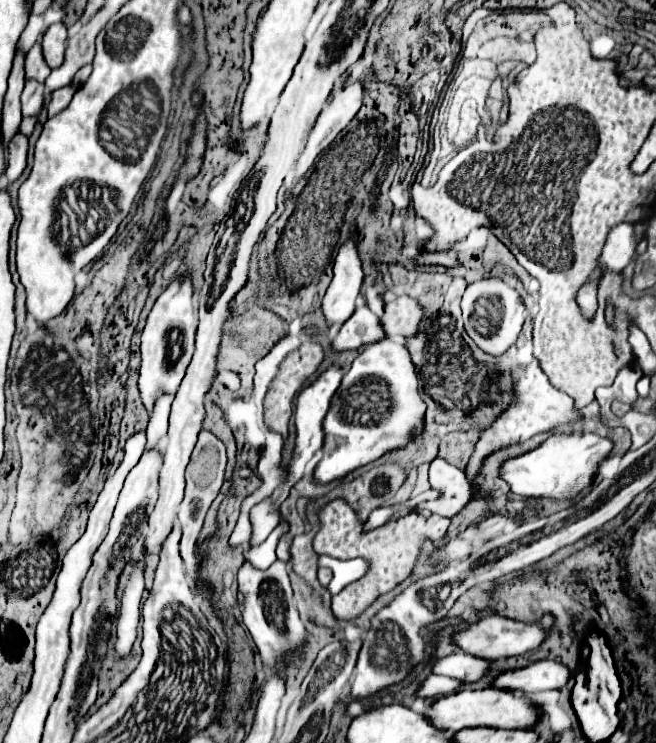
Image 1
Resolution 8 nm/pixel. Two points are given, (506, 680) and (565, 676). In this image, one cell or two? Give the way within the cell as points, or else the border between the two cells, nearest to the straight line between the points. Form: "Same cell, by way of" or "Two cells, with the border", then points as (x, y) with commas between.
Same cell, by way of (553, 678)

